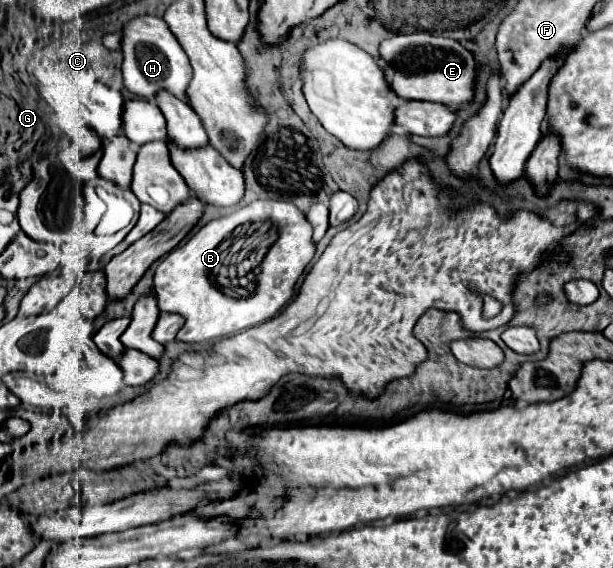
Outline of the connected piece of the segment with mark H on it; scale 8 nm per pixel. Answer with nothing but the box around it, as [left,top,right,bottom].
[123,16,193,104]

